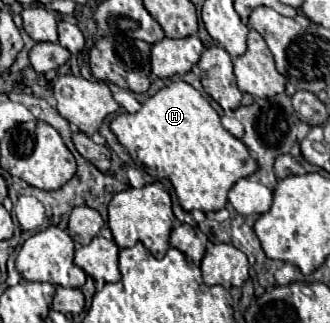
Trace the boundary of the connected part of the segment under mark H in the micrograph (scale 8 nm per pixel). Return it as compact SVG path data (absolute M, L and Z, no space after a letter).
M173 81L173 83L165 85L153 97L149 97L137 113L117 115L111 123L111 131L115 133L119 143L127 149L127 153L131 155L131 159L135 161L137 167L143 167L149 175L160 177L167 175L171 179L177 199L185 211L199 209L203 213L211 213L211 211L223 209L227 205L229 189L241 177L249 177L259 169L259 163L255 163L255 159L251 159L247 145L243 141L239 141L237 137L233 137L221 125L221 117L209 105L209 101L185 81Z

